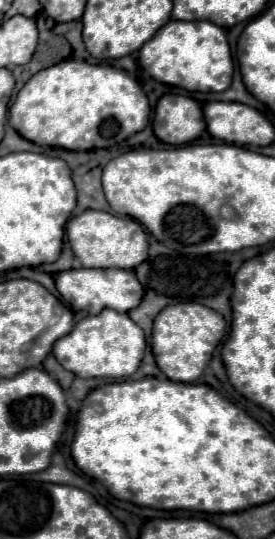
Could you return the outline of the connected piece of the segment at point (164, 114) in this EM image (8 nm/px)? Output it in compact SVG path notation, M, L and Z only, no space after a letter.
M165 94L155 106L153 132L165 144L187 144L205 130L201 104L181 94Z

